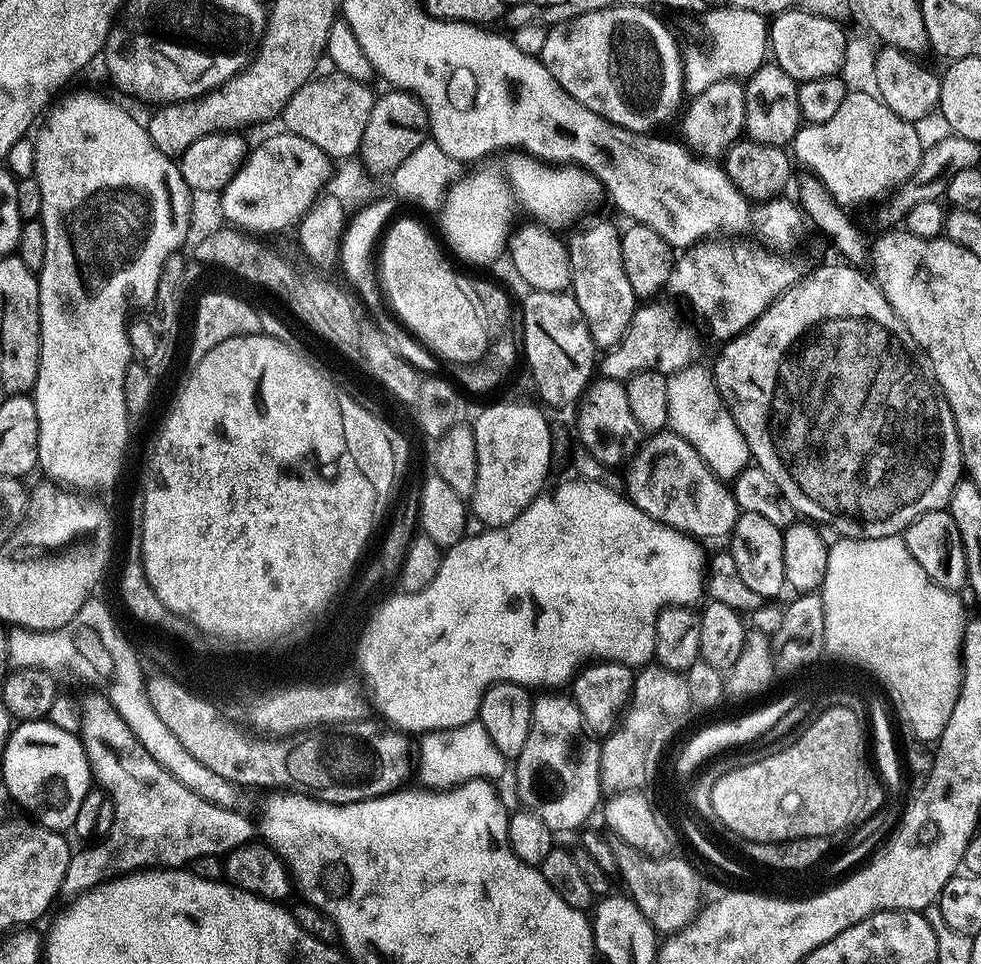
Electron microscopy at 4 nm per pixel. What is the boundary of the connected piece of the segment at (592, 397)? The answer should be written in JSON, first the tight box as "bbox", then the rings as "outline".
{"bbox":[575,378,642,464],"outline":[[[615,378],[593,379],[580,397],[576,410],[575,435],[578,440],[580,435],[585,450],[598,463],[616,464],[620,459],[623,461],[637,447],[642,430],[638,422],[634,422],[634,414],[630,414],[630,402],[626,402],[626,390],[621,381]]]}

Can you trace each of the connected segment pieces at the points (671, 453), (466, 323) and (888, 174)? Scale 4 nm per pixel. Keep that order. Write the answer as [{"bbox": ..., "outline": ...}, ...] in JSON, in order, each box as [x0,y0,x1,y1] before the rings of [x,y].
[{"bbox":[624,432,738,538],"outline":[[[654,432],[647,439],[627,461],[629,464],[624,472],[624,484],[628,487],[628,499],[648,516],[662,524],[669,524],[680,532],[687,532],[694,538],[731,537],[738,515],[733,489],[725,481],[716,479],[694,446],[687,444],[676,432]]]},{"bbox":[378,221,488,366],"outline":[[[418,221],[394,224],[383,233],[384,249],[378,252],[378,275],[391,311],[441,361],[453,360],[453,365],[467,366],[483,360],[488,350],[488,325],[481,305],[472,301],[467,286],[452,269],[453,261],[440,253],[438,240],[436,245],[435,238]]]},{"bbox":[794,91,922,206],"outline":[[[849,91],[842,106],[838,106],[837,112],[827,122],[804,124],[794,141],[795,159],[808,165],[805,167],[823,181],[829,194],[841,206],[849,206],[858,200],[870,200],[887,188],[892,190],[905,181],[911,181],[920,166],[922,143],[920,144],[920,136],[916,133],[917,125],[911,120],[898,118],[898,114],[883,104],[879,96],[868,92]]]}]

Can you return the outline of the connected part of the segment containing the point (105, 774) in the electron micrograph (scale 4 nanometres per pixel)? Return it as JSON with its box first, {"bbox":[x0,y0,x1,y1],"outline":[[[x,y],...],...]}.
{"bbox":[60,691,219,898],"outline":[[[103,691],[88,692],[80,700],[78,707],[78,735],[84,752],[88,756],[88,766],[92,770],[92,779],[107,793],[107,799],[113,806],[113,828],[93,848],[73,851],[72,861],[64,875],[60,887],[61,893],[75,898],[82,892],[101,883],[109,874],[120,874],[125,870],[138,870],[143,866],[167,866],[179,868],[191,865],[188,848],[192,840],[216,840],[216,812],[219,803],[203,800],[196,792],[191,792],[180,781],[179,775],[172,775],[154,760],[143,748],[123,718],[116,713],[114,706]]]}

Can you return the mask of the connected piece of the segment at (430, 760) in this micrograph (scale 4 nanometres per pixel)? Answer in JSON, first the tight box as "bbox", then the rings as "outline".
{"bbox":[418,722,506,790],"outline":[[[479,722],[463,724],[457,728],[449,728],[425,735],[418,744],[418,764],[424,769],[420,772],[420,780],[425,789],[443,790],[464,784],[468,780],[487,780],[496,782],[504,772],[506,761],[504,755],[490,742],[490,734]]]}

